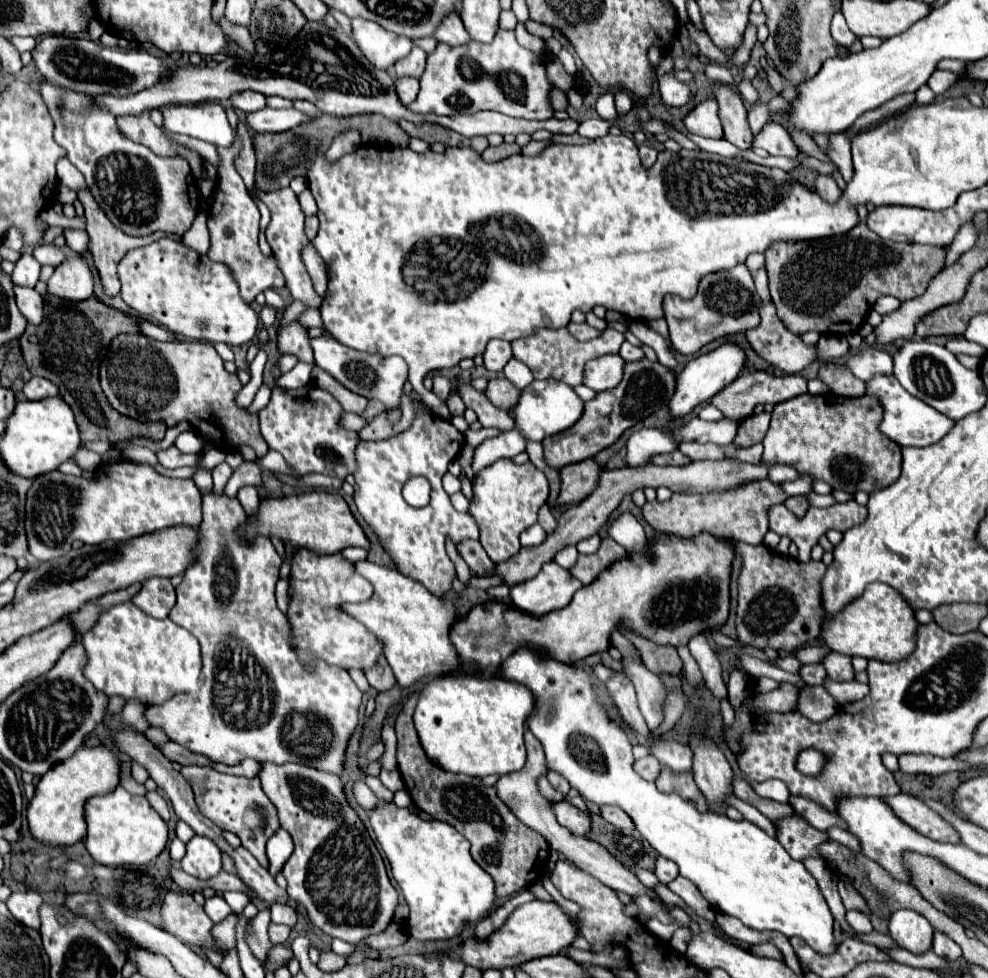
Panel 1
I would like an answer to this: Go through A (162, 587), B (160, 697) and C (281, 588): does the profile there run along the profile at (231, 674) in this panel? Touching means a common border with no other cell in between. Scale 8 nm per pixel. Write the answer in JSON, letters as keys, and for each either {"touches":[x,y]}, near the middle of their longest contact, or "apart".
{"A":{"touches":[174,603]},"B":{"touches":[200,669]},"C":{"touches":[275,598]}}

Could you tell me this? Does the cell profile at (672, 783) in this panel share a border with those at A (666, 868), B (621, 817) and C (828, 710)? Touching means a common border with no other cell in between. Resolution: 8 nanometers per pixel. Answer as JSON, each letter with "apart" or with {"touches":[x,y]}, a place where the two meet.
{"A":"apart","B":"apart","C":"apart"}

